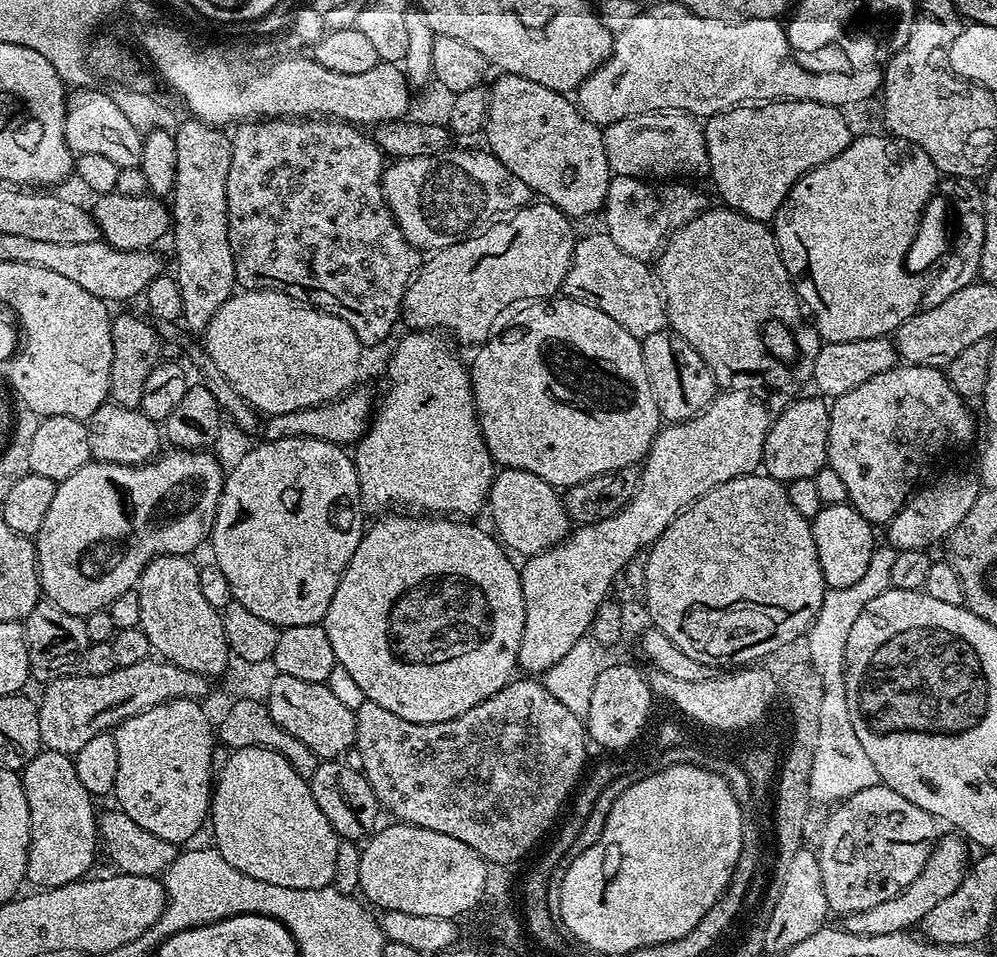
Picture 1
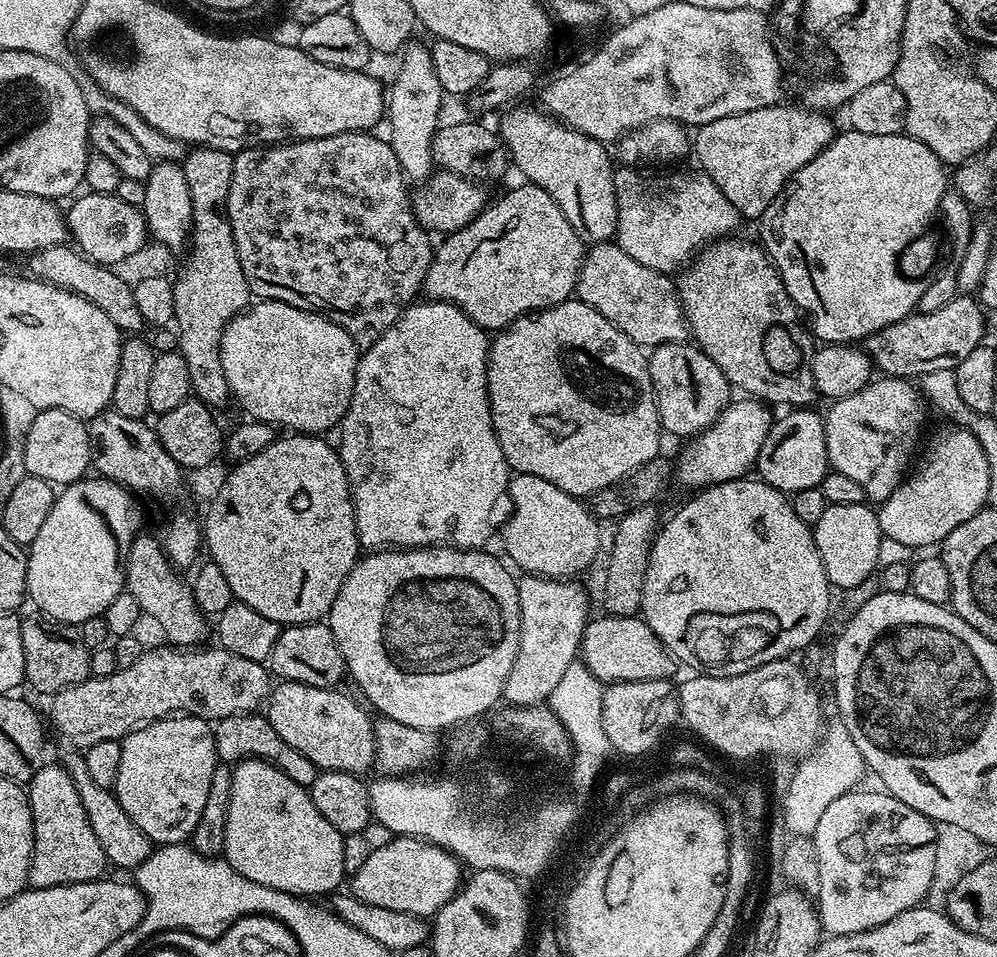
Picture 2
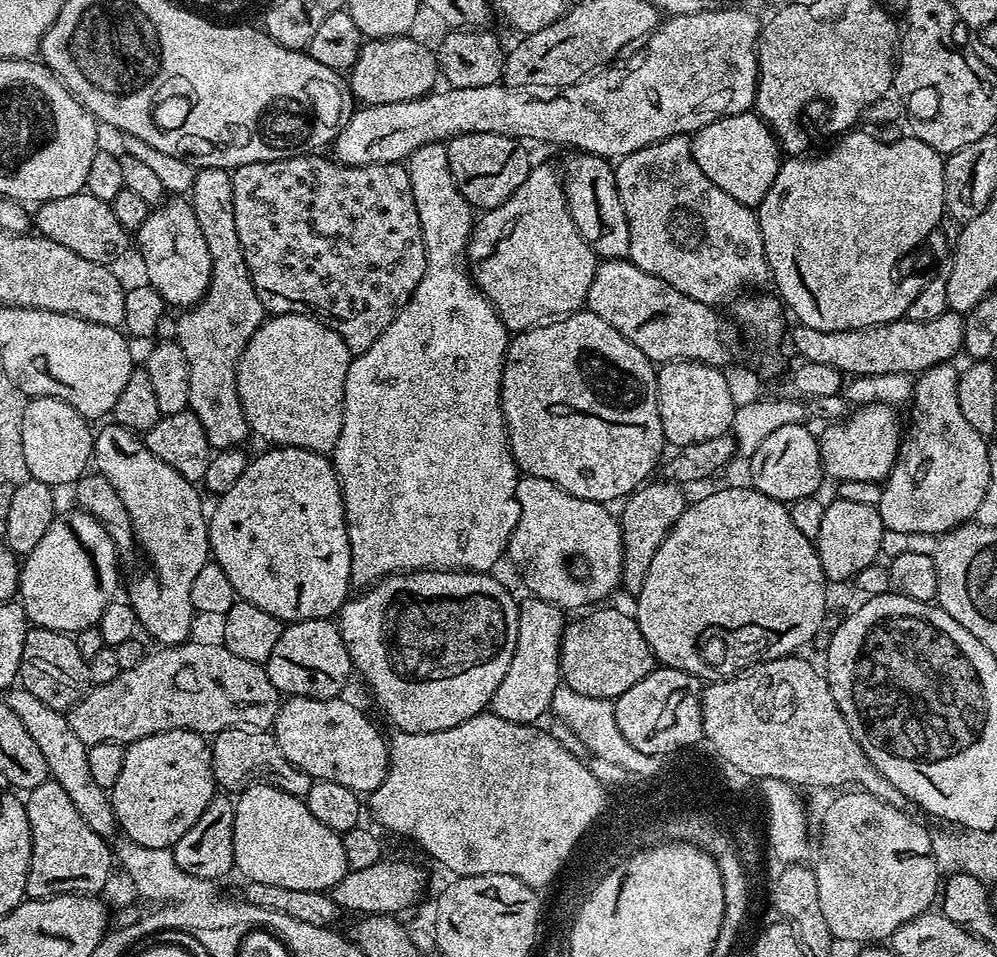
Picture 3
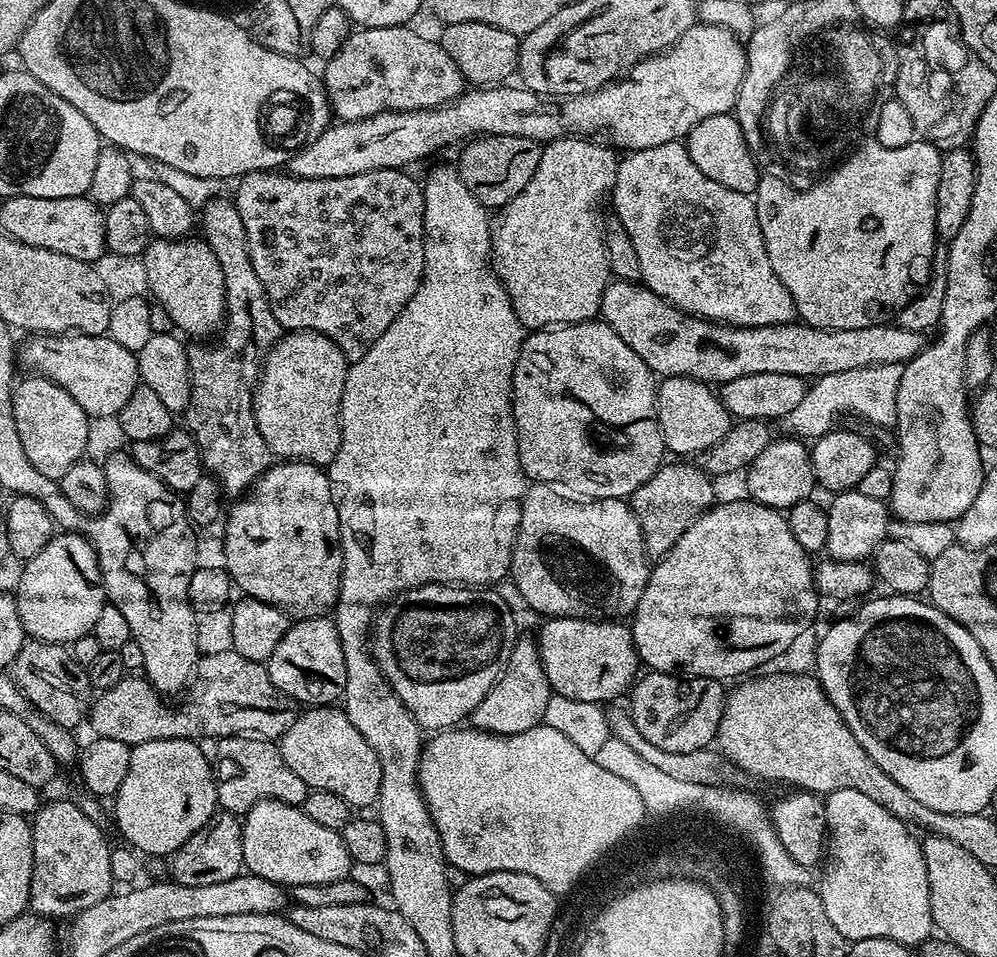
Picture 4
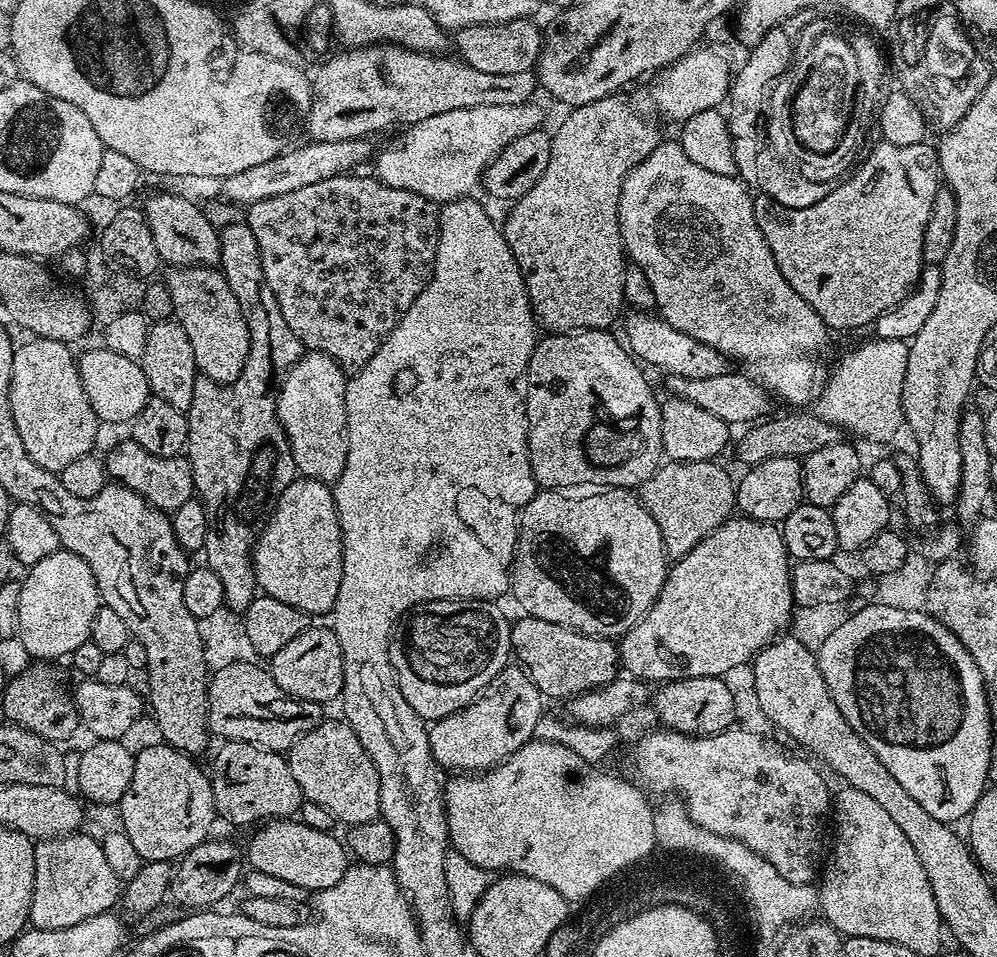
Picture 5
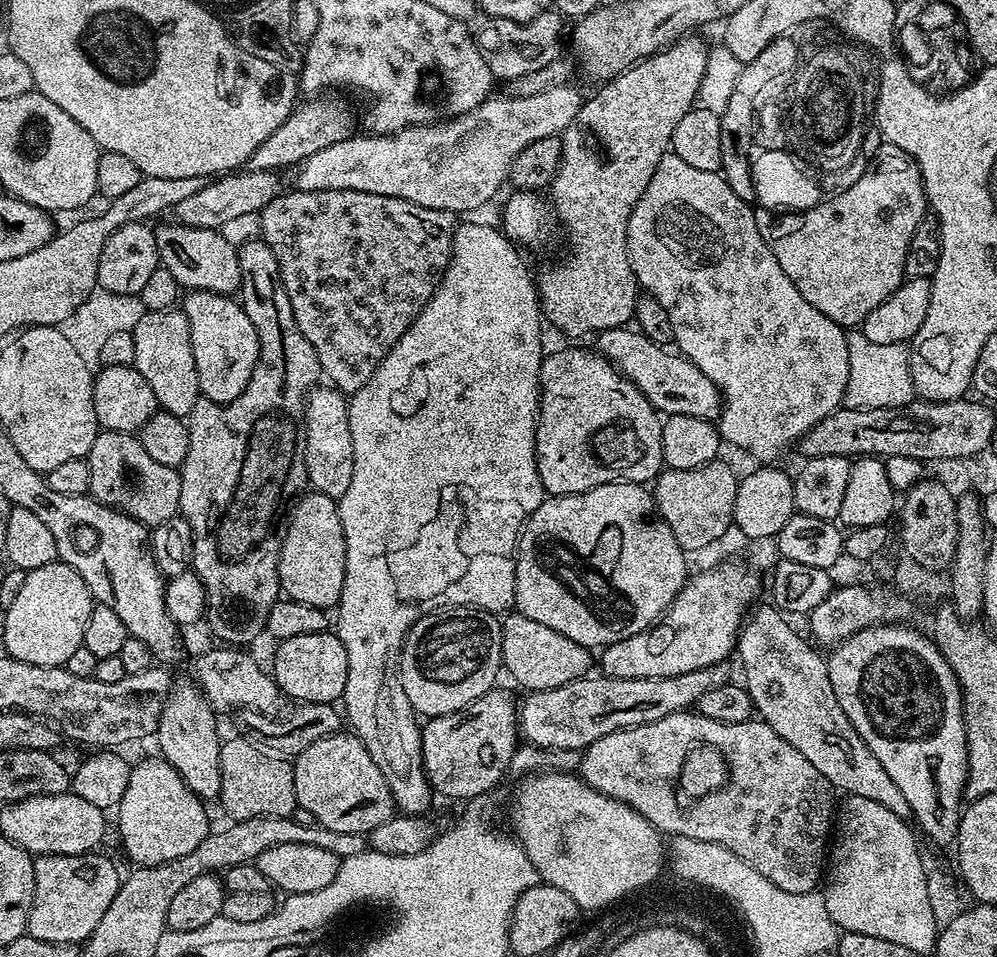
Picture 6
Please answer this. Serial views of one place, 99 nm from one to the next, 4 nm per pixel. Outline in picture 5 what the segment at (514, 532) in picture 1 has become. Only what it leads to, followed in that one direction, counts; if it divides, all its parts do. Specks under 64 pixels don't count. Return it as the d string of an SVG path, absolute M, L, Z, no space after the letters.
M610 488L607 490L596 490L591 493L593 496L584 496L588 494L565 494L560 490L540 490L537 491L536 496L532 499L526 507L524 507L524 511L520 513L518 517L518 539L516 541L516 554L514 557L515 563L518 565L513 567L512 575L510 577L510 592L511 595L516 595L516 600L520 603L520 612L525 616L533 616L534 618L542 618L542 622L554 622L558 626L566 626L567 628L572 628L576 632L581 632L582 634L586 634L587 636L603 636L605 638L619 638L622 636L628 635L630 629L633 628L641 620L641 618L646 615L646 613L650 610L650 606L655 600L658 598L658 594L662 590L662 586L666 582L666 578L668 577L668 570L670 567L670 561L668 559L668 555L666 554L666 550L664 549L664 543L662 542L662 534L658 530L658 522L654 522L654 518L650 518L650 514L644 508L644 504L640 501L639 495L635 491L629 490L627 488Z

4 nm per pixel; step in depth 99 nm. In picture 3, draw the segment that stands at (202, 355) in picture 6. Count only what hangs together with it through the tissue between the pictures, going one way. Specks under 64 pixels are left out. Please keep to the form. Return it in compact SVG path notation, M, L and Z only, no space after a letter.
M168 198L159 206L149 211L146 222L134 233L135 247L139 248L142 259L146 262L146 278L148 284L161 295L165 305L176 307L176 310L187 310L204 295L208 280L212 277L210 250L206 250L206 237L202 234L202 226L198 226L198 218L192 209L192 201L188 198Z

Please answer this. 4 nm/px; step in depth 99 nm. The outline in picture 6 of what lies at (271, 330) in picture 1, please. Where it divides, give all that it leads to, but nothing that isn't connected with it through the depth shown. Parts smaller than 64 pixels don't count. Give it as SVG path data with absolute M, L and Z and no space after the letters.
M317 386L308 393L304 409L306 474L315 491L340 501L354 478L354 442L350 438L348 400L345 393L331 386Z

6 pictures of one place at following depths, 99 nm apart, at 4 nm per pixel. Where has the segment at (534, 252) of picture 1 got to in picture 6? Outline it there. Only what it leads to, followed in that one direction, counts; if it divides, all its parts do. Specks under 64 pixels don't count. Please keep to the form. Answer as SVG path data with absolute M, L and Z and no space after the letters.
M696 34L682 36L653 56L633 62L614 79L601 83L597 87L600 89L581 103L575 120L560 136L560 164L550 185L550 204L559 223L560 220L564 223L568 253L564 256L564 264L552 264L538 276L543 319L547 323L549 320L558 331L568 336L591 337L611 328L623 328L635 317L638 285L628 257L628 219L650 178L654 178L658 162L669 151L674 126L678 126L697 103L696 95L707 68L707 46Z

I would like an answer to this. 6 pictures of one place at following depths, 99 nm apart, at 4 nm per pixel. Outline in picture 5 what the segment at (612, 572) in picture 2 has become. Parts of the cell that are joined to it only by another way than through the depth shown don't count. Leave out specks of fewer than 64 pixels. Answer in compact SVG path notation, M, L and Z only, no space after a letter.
M699 460L698 462L661 463L654 475L646 478L646 482L638 489L640 501L644 508L658 522L658 530L662 534L664 549L669 561L681 560L690 551L697 540L706 538L718 526L722 526L732 515L736 508L736 484L728 477L726 469L716 460Z

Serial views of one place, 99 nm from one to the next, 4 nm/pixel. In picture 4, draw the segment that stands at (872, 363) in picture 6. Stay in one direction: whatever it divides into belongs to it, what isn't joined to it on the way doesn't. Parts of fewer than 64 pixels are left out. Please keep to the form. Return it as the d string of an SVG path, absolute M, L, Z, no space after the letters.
M887 364L859 367L858 370L817 377L805 389L801 402L780 421L780 427L786 431L783 433L790 433L803 440L815 440L833 431L834 422L847 415L862 417L880 426L893 427L896 422L896 396L898 382L901 381L901 370L901 365Z

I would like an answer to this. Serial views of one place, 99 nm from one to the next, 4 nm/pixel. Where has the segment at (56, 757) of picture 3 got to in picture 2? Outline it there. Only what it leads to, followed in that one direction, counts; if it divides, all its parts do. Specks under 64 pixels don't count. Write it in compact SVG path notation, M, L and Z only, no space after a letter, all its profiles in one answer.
M69 751L69 756L62 760L62 767L66 771L74 786L78 790L78 798L82 802L82 810L86 810L86 818L90 821L90 830L94 830L94 838L98 838L98 846L102 846L102 854L109 865L116 868L128 868L135 870L139 864L146 862L146 858L152 853L152 840L130 822L130 814L122 810L115 791L111 788L98 786L94 778L86 771L86 762L79 751Z

